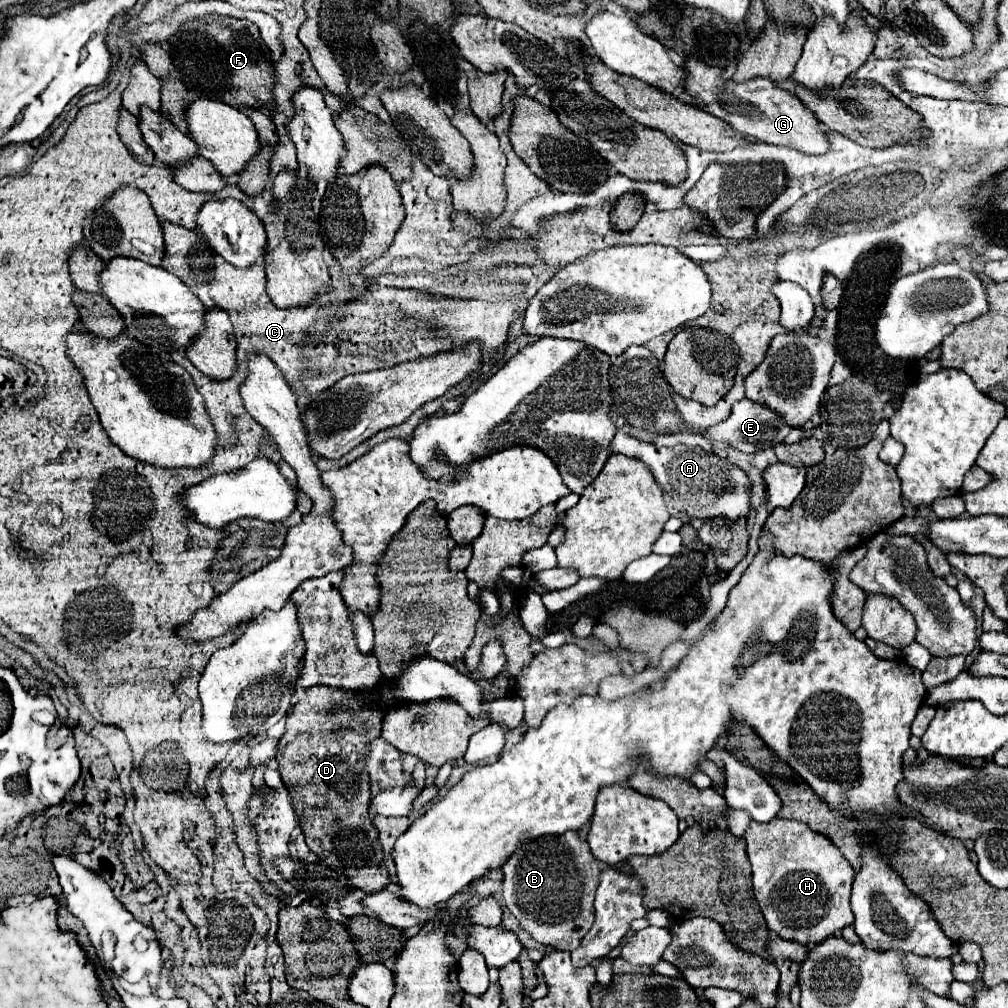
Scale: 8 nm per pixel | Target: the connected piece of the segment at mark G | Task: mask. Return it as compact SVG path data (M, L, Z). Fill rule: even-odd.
M696 57L684 59L684 71L686 77L682 87L692 97L692 103L726 121L740 135L754 137L762 143L792 147L808 155L822 155L828 151L828 141L820 131L816 117L800 103L794 93L778 87L772 79L756 77L736 83L732 79L724 79L724 73L718 67L706 65Z

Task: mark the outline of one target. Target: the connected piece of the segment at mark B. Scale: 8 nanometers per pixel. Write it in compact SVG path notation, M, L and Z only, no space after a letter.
M580 833L538 837L512 853L504 863L502 895L506 907L538 943L574 951L594 923L594 895L600 883L600 861L592 857Z

